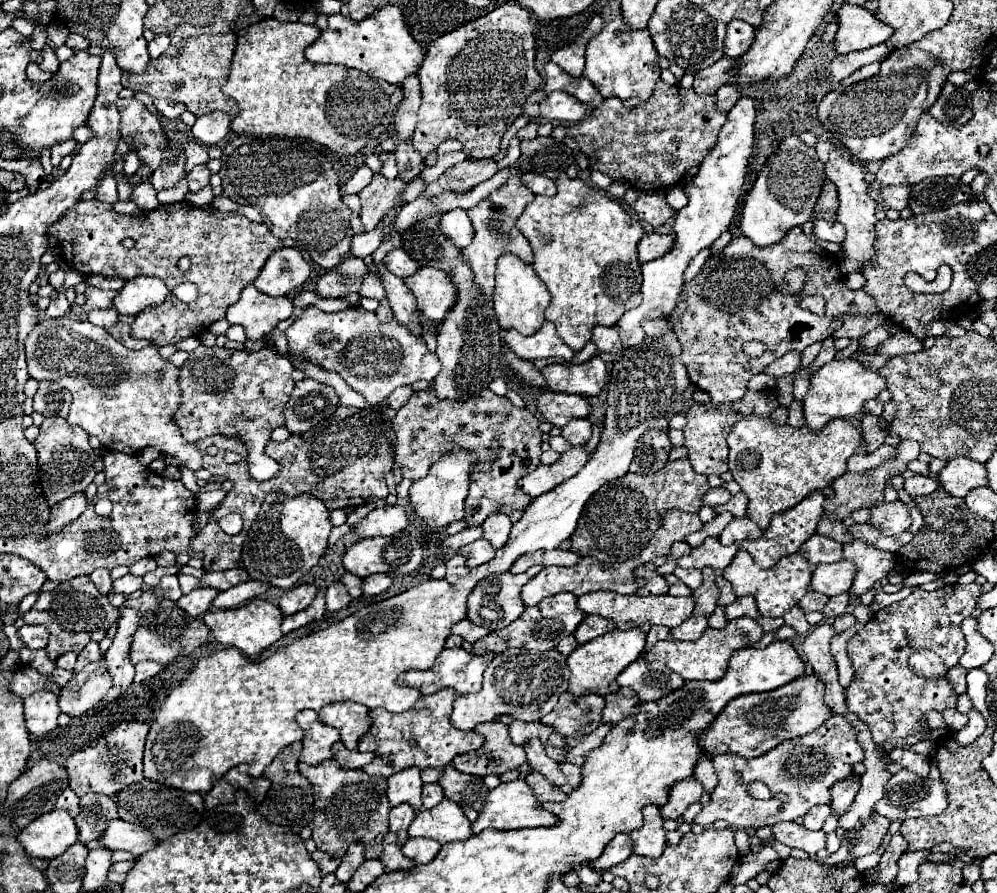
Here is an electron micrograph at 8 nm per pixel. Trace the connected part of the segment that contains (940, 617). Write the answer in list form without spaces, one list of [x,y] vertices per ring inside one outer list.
[[[944,585],[932,593],[916,587],[906,599],[892,603],[856,631],[848,639],[848,655],[854,663],[854,681],[846,689],[850,711],[870,725],[876,743],[886,739],[902,739],[922,725],[918,719],[930,711],[956,707],[956,693],[948,681],[926,681],[914,675],[908,667],[908,657],[914,651],[930,649],[942,657],[948,667],[954,667],[964,655],[966,639],[960,623],[974,611],[980,597],[980,585]]]

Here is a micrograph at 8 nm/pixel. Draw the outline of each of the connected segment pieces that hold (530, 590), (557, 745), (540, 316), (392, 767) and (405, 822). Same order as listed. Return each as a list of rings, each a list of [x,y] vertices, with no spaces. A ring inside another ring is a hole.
[[[576,565],[574,567],[544,567],[536,577],[532,577],[520,591],[524,605],[538,605],[544,597],[570,591],[580,597],[598,589],[576,589]]]
[[[570,691],[560,695],[560,701],[556,703],[556,707],[544,715],[540,719],[540,723],[552,725],[554,731],[548,737],[546,743],[546,755],[554,761],[564,761],[568,749],[572,749],[576,743],[580,743],[580,739],[584,739],[584,735],[592,733],[600,723],[602,723],[602,709],[604,709],[604,697],[602,695],[586,695],[586,697],[576,697]]]
[[[506,253],[506,255],[498,257],[496,289],[494,289],[492,301],[494,301],[494,311],[496,311],[496,317],[498,317],[498,323],[502,329],[516,327],[516,331],[520,331],[522,335],[532,335],[546,321],[544,311],[550,303],[550,293],[548,293],[546,285],[542,283],[542,279],[534,273],[530,263],[524,263],[514,253]]]
[[[442,689],[434,695],[420,697],[418,703],[404,713],[388,713],[386,709],[370,709],[372,729],[368,735],[364,735],[364,739],[360,739],[358,751],[372,751],[376,757],[362,771],[366,771],[368,775],[388,779],[390,775],[406,767],[442,769],[450,765],[454,757],[466,751],[476,751],[484,743],[482,735],[476,735],[474,731],[462,733],[450,725],[454,699],[456,699],[456,691]],[[374,735],[376,735],[376,745],[374,745]]]
[[[408,803],[396,805],[396,807],[392,807],[392,811],[390,811],[390,817],[388,817],[388,821],[390,821],[390,831],[398,835],[400,847],[402,847],[402,845],[406,843],[406,839],[408,839],[408,827],[410,827],[410,823],[412,823],[414,817],[416,817],[416,813],[412,811],[412,807],[408,807]]]

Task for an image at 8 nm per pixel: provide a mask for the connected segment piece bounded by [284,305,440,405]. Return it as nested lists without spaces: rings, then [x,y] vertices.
[[[308,305],[284,335],[290,351],[298,359],[302,357],[326,371],[336,371],[368,405],[378,405],[400,385],[412,385],[418,379],[432,381],[440,371],[440,359],[428,351],[426,341],[420,335],[414,335],[396,319],[382,323],[376,313],[366,311],[360,305],[338,313],[324,313],[318,307]]]

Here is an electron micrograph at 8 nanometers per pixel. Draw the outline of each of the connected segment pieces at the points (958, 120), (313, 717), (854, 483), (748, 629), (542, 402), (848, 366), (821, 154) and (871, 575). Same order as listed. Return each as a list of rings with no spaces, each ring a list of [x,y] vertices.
[[[944,81],[940,97],[930,107],[930,113],[936,121],[950,127],[962,127],[972,119],[972,99],[964,87],[956,87],[950,81]]]
[[[310,709],[300,711],[300,715],[296,715],[296,721],[304,731],[304,749],[300,753],[300,761],[316,765],[326,759],[332,759],[332,745],[340,739],[338,731],[332,727],[324,727],[318,721],[318,713]]]
[[[902,441],[898,445],[898,457],[892,459],[892,463],[884,463],[880,465],[878,469],[874,469],[872,473],[868,475],[860,475],[860,473],[844,473],[840,479],[836,479],[836,483],[832,483],[832,491],[834,495],[832,497],[826,497],[824,501],[824,515],[830,519],[830,521],[842,521],[844,517],[848,517],[854,509],[860,509],[860,507],[868,507],[870,503],[878,503],[880,499],[872,499],[872,495],[868,491],[884,491],[886,487],[886,481],[890,477],[896,477],[896,475],[902,475],[906,471],[906,465],[914,459],[918,459],[918,453],[920,453],[920,447],[916,441]]]
[[[740,617],[740,619],[728,621],[728,625],[724,629],[712,629],[712,627],[708,627],[702,633],[702,637],[696,639],[696,641],[658,641],[644,655],[644,659],[646,661],[662,661],[662,663],[666,663],[672,671],[676,671],[678,675],[682,675],[686,681],[692,681],[692,679],[718,681],[718,679],[724,677],[732,653],[736,649],[742,649],[742,647],[748,647],[748,645],[760,641],[762,635],[764,635],[764,631],[758,625],[758,621],[754,621],[750,617]]]
[[[544,391],[538,399],[538,411],[548,423],[562,429],[570,419],[576,419],[576,417],[586,419],[592,411],[592,405],[584,395]]]
[[[832,359],[830,363],[826,363],[812,379],[810,379],[810,387],[808,393],[802,399],[802,409],[804,409],[804,417],[806,417],[806,425],[812,431],[820,431],[826,423],[830,423],[832,419],[838,417],[852,417],[856,413],[862,411],[864,401],[878,397],[878,393],[886,387],[886,381],[882,375],[864,369],[858,361],[854,359]]]
[[[820,139],[816,145],[818,151],[818,159],[824,163],[824,173],[826,177],[838,187],[838,197],[840,197],[840,207],[836,213],[836,221],[840,221],[846,227],[846,239],[842,243],[842,251],[846,255],[846,259],[840,265],[840,271],[844,275],[848,273],[856,273],[864,267],[864,263],[868,263],[874,255],[876,255],[876,217],[874,217],[874,209],[876,203],[874,199],[868,195],[868,185],[864,181],[864,169],[852,161],[846,159],[840,151],[836,151],[836,147],[832,147],[828,141]]]
[[[858,539],[844,545],[844,559],[856,565],[856,579],[850,589],[852,597],[862,597],[866,591],[870,591],[874,583],[884,579],[896,563],[894,555],[876,551],[874,547],[868,547],[868,543],[864,545],[864,541]]]

